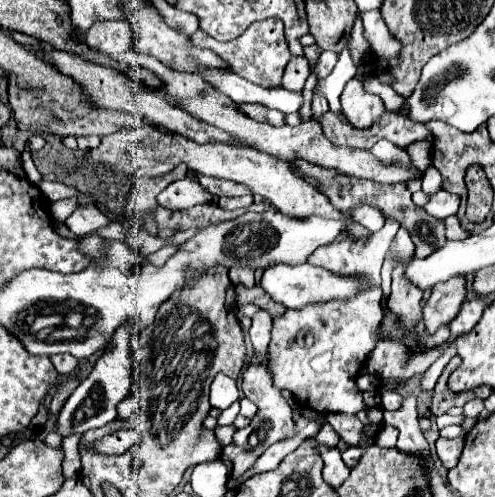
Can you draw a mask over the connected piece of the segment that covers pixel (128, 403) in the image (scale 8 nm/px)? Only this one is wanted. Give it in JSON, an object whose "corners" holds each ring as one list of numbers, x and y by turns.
{"corners":[[126,396,120,404,118,404,118,418,126,420,136,412,136,398,134,396]]}

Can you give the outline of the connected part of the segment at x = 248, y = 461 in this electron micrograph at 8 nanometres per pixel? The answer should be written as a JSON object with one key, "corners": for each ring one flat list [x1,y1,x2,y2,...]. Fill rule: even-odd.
{"corners":[[266,352,262,358,260,358,258,354,252,354,250,360,248,360,246,370,242,372,242,390,244,390,244,396,258,406,258,412,256,412,256,416,250,420,250,424,248,424,246,428,234,432,232,444,228,444,228,446,222,450,222,454,220,454,222,462,224,462,224,464,228,466,228,470,230,470,230,476,232,476,232,478,242,476,242,474,258,460,258,456,260,456,268,446,272,446,274,442,280,442,282,438,288,438,288,436,294,436,294,434,296,434,296,424,294,424,294,420,292,420,292,408,288,406,286,398,282,398,280,390,278,390,278,388,274,386,274,382,272,382,272,374,270,374,270,370,268,370,268,360,270,360,268,352]]}

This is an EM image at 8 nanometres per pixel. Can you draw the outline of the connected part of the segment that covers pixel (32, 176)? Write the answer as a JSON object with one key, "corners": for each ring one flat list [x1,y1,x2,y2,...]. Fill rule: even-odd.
{"corners":[[27,141,25,150,22,153,22,161,24,165,24,170,26,172,26,178,29,182,34,184,35,186,38,186,39,183,42,180,42,176,40,175,39,171,37,170,36,166,34,165,32,159,31,159,31,153,29,150,29,141],[26,156,28,156,28,159]]}

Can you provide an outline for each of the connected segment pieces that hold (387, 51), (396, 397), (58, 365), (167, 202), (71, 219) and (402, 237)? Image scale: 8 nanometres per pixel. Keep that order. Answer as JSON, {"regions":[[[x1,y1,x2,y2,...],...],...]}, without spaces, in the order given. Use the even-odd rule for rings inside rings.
{"regions":[[[380,8,364,12,362,22,364,22,364,34,372,44,372,54,376,58,386,58,386,60,396,58,400,52,400,42,392,40,390,32,386,28,386,22,380,14]],[[384,392,382,394,384,410,398,410,400,404,402,404,402,396,398,392]],[[56,354,56,356,50,358,50,362,54,364,54,368,60,374,70,374,76,368,76,364,78,364,78,360,74,356,70,356,70,354]],[[188,174,184,180,172,182,158,196,158,204,168,210,186,210,186,208,192,208,198,204,210,204,210,202,212,202,212,194,204,192,204,188,196,184,196,178,192,174]],[[82,206,82,208,76,208,64,222,76,236,84,236,84,234,90,234,90,232,96,232,104,226,110,224,110,220,96,210,96,206]],[[400,228,392,242,392,252,402,260,406,256,414,254,414,244,412,244,412,232,408,228]]]}

